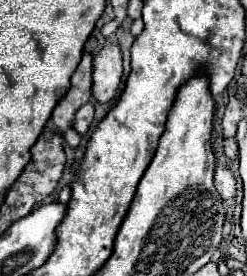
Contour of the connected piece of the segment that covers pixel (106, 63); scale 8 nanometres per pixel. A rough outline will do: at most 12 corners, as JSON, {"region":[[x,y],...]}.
{"region":[[120,46],[94,56],[94,98],[112,100],[122,80]]}

